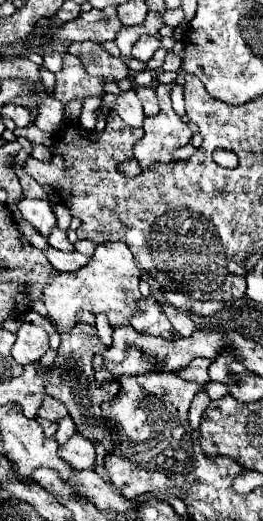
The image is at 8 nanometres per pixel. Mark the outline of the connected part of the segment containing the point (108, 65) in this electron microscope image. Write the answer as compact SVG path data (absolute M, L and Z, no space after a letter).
M85 41L79 45L73 43L69 45L69 53L81 59L89 75L103 77L107 81L121 81L129 77L129 69L121 61L121 57L113 57L111 53L107 53L101 43L93 43L93 41Z

